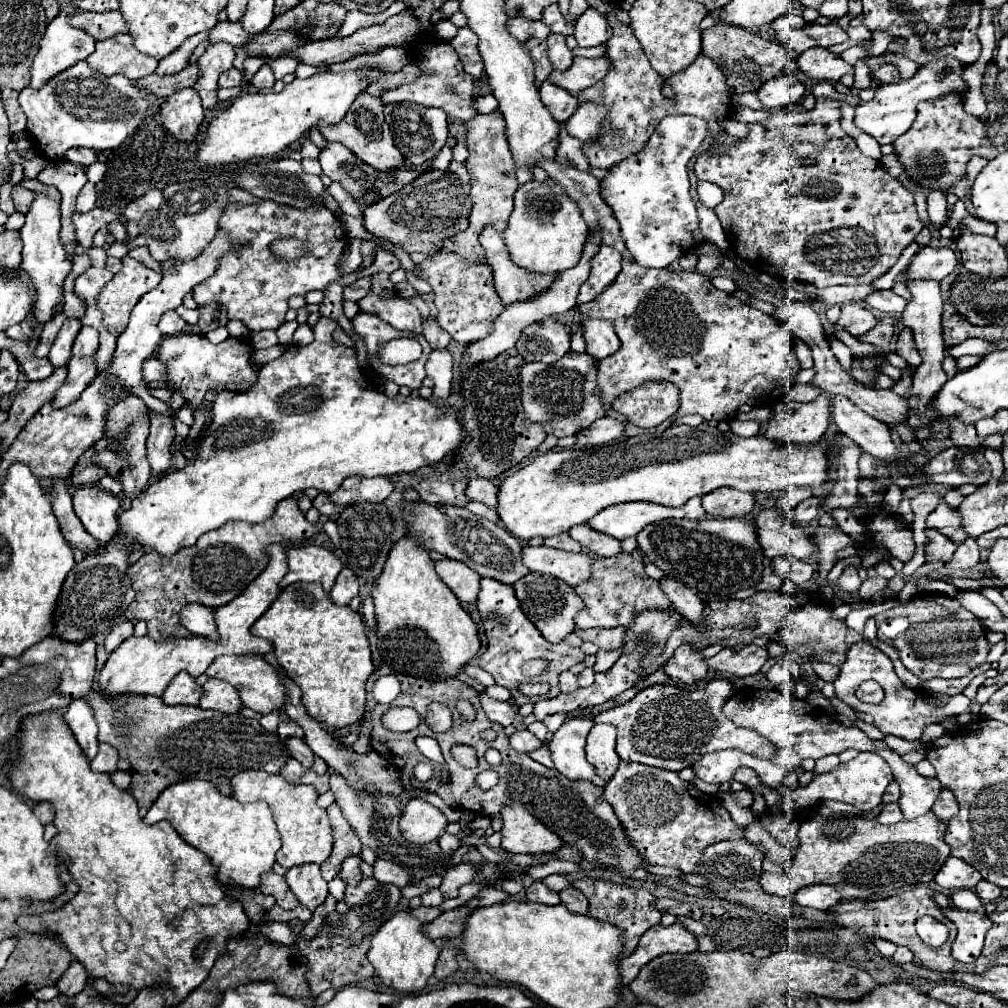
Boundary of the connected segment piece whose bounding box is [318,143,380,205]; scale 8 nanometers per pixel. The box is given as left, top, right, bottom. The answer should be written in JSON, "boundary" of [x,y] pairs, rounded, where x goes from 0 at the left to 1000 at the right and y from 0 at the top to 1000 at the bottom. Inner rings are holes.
{"boundary":[[[325,142],[323,148],[317,150],[317,164],[319,164],[319,170],[321,174],[325,174],[329,180],[337,182],[345,191],[347,195],[355,201],[355,203],[371,203],[377,199],[377,191],[371,191],[371,182],[373,182],[373,168],[363,164],[361,160],[357,160],[345,146],[341,146],[339,142]]]}

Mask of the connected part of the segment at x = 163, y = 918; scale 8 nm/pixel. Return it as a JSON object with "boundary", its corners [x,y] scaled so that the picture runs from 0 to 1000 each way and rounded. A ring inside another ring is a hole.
{"boundary":[[[50,705],[50,707],[40,707],[38,711],[26,711],[26,715],[22,715],[22,727],[20,727],[20,739],[22,739],[22,745],[20,745],[20,755],[12,761],[12,767],[10,767],[10,773],[12,773],[12,779],[18,787],[26,787],[26,791],[30,791],[32,795],[48,795],[52,797],[54,805],[56,805],[56,811],[54,811],[54,820],[58,822],[58,826],[54,828],[54,832],[50,834],[50,838],[54,840],[56,848],[63,854],[63,858],[67,860],[67,864],[71,866],[73,874],[79,878],[79,884],[77,888],[67,894],[62,902],[58,904],[52,904],[52,906],[42,906],[42,908],[32,908],[32,910],[18,910],[18,918],[28,924],[28,926],[38,926],[38,928],[46,928],[46,930],[54,930],[58,932],[71,947],[75,953],[79,953],[83,957],[83,961],[87,963],[87,967],[91,971],[105,971],[111,979],[113,979],[113,985],[115,987],[125,987],[129,983],[141,983],[141,981],[153,981],[153,977],[157,979],[157,985],[163,989],[163,997],[165,999],[175,999],[179,997],[187,985],[190,985],[208,965],[214,949],[218,945],[224,943],[224,934],[230,932],[230,930],[238,930],[240,926],[246,924],[248,920],[248,914],[240,902],[240,898],[232,892],[226,892],[224,886],[220,884],[216,872],[214,872],[214,866],[216,862],[206,854],[206,850],[202,846],[198,846],[196,842],[188,840],[185,834],[181,834],[181,830],[177,830],[177,826],[169,820],[167,814],[159,814],[155,818],[145,818],[139,809],[137,809],[137,799],[135,795],[125,789],[123,785],[115,783],[109,775],[109,769],[105,767],[93,767],[89,763],[89,755],[83,751],[83,747],[79,745],[77,737],[73,737],[73,731],[71,727],[67,725],[67,719],[63,717],[62,713],[62,707],[58,705]],[[204,934],[204,943],[200,947],[194,947],[196,945],[196,939],[198,936]]]}

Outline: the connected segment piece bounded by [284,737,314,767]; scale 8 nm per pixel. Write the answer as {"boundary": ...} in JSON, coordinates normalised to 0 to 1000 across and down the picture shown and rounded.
{"boundary":[[[294,731],[284,732],[282,737],[284,737],[284,741],[286,741],[288,751],[296,753],[296,755],[298,755],[300,759],[304,759],[304,761],[310,761],[312,747],[308,745],[308,741],[306,741],[300,733],[296,733]]]}

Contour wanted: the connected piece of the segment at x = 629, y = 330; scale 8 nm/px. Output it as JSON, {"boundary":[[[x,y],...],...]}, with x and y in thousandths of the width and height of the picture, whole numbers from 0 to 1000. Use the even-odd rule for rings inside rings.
{"boundary":[[[538,158],[538,160],[536,160],[536,166],[538,166],[550,180],[554,180],[554,182],[560,186],[560,189],[562,189],[563,195],[567,195],[567,197],[573,201],[573,205],[575,205],[575,209],[577,209],[577,215],[579,215],[579,219],[583,221],[583,225],[585,225],[587,229],[589,229],[589,227],[591,227],[591,229],[595,227],[595,233],[597,233],[597,239],[595,239],[595,241],[597,241],[597,243],[603,243],[603,245],[609,245],[609,247],[613,247],[613,249],[617,251],[617,269],[613,271],[611,279],[609,279],[599,291],[595,291],[593,297],[589,297],[589,299],[579,301],[579,303],[573,305],[573,309],[575,309],[575,313],[577,313],[579,318],[581,318],[581,316],[603,316],[603,318],[607,318],[607,320],[609,320],[609,326],[611,326],[611,332],[613,332],[613,336],[615,336],[615,340],[617,340],[617,344],[615,344],[613,350],[609,350],[609,352],[605,352],[605,354],[593,358],[593,384],[595,384],[595,388],[597,388],[597,402],[599,402],[599,406],[601,406],[601,412],[605,412],[605,414],[617,418],[617,412],[611,410],[611,408],[607,406],[609,394],[613,394],[613,392],[619,390],[619,388],[629,386],[631,382],[635,382],[635,380],[639,380],[639,378],[645,378],[645,376],[661,376],[661,378],[673,382],[675,394],[677,394],[675,406],[671,408],[671,412],[669,412],[667,416],[659,418],[655,424],[651,424],[651,426],[655,426],[655,428],[659,428],[669,416],[673,416],[673,414],[677,414],[677,412],[683,412],[683,410],[692,410],[692,412],[696,412],[700,418],[706,418],[706,416],[708,416],[708,418],[724,418],[724,416],[730,414],[730,406],[732,406],[734,402],[738,402],[738,400],[748,402],[748,404],[756,404],[756,402],[762,402],[762,404],[764,404],[764,402],[770,402],[770,398],[774,398],[776,394],[780,394],[780,392],[784,390],[784,386],[786,386],[788,380],[790,380],[790,372],[792,372],[792,368],[794,368],[794,360],[792,360],[790,350],[788,350],[788,334],[786,334],[784,326],[780,326],[774,318],[768,318],[768,314],[756,311],[754,307],[744,305],[744,303],[732,299],[730,295],[726,295],[726,293],[722,293],[722,291],[718,291],[718,289],[712,289],[712,287],[706,283],[706,279],[704,279],[702,273],[696,273],[696,271],[692,271],[692,269],[665,269],[665,267],[635,265],[635,263],[627,257],[625,249],[623,249],[621,243],[619,243],[619,237],[617,237],[617,233],[615,233],[615,223],[613,223],[611,215],[609,215],[609,209],[607,209],[607,207],[599,201],[599,197],[595,195],[595,180],[593,180],[589,174],[585,174],[583,170],[573,170],[571,166],[567,166],[567,164],[558,164],[558,162],[554,162],[554,160],[542,160],[542,158]]]}

